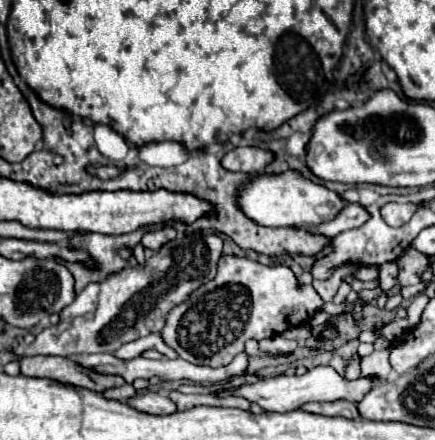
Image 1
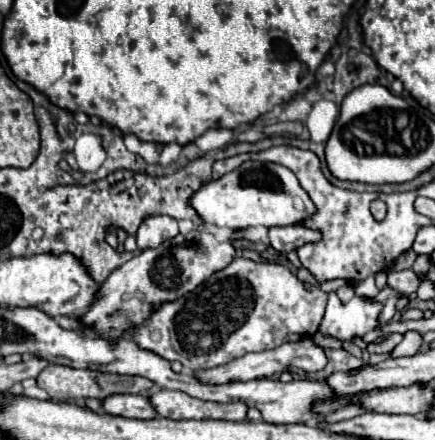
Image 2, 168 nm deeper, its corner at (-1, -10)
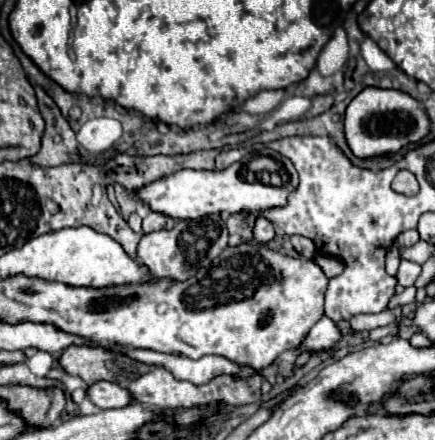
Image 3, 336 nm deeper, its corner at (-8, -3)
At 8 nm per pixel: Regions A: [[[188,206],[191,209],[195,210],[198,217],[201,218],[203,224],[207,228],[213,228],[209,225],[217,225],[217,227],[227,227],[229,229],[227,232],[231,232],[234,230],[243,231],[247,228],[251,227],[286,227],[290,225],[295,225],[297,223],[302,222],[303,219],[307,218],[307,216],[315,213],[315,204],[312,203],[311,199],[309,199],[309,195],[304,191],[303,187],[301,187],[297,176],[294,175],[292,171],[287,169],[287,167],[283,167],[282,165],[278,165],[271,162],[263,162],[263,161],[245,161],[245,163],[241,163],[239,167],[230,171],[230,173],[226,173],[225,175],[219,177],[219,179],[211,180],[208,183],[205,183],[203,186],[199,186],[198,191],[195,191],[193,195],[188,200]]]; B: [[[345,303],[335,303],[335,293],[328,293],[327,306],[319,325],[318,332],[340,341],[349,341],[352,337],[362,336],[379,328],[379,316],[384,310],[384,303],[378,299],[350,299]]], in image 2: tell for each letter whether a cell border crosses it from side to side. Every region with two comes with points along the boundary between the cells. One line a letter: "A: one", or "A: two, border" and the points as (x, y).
A: one
B: one

